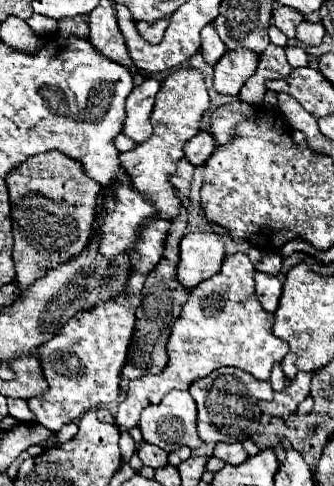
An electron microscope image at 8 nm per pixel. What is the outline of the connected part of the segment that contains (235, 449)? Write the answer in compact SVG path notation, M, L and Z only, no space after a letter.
M222 443L222 445L216 445L214 457L222 459L228 465L240 465L240 463L244 463L248 459L242 443Z

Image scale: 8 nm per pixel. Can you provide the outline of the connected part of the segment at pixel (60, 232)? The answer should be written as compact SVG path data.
M56 151L30 157L30 161L6 177L6 185L12 203L16 285L20 291L26 291L34 281L44 277L46 271L80 255L90 243L100 189L96 181L90 181L90 177L82 173L78 161L70 161L70 157Z

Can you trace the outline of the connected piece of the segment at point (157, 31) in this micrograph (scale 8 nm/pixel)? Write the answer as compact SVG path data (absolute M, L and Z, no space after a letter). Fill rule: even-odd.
M168 17L162 19L162 21L156 21L154 25L150 25L150 23L146 23L146 21L136 23L136 29L138 29L138 33L142 35L142 39L148 41L148 43L152 43L152 45L156 45L156 43L162 41L162 35L164 35L166 27L168 27Z

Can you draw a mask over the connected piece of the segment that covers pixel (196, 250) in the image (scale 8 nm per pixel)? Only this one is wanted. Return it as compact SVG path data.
M194 231L180 241L180 263L176 277L186 289L194 289L200 281L216 275L224 261L222 235Z

